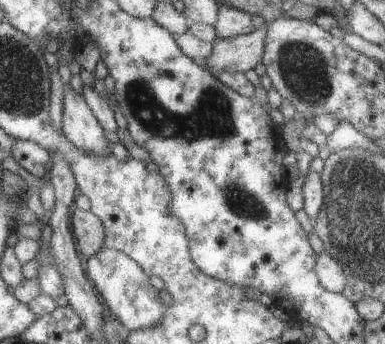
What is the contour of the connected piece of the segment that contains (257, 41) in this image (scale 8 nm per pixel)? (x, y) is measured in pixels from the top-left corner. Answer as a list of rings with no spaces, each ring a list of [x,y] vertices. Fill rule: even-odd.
[[[266,23],[254,33],[235,38],[216,38],[214,51],[206,60],[207,68],[216,76],[220,71],[246,72],[263,63],[269,26]]]

